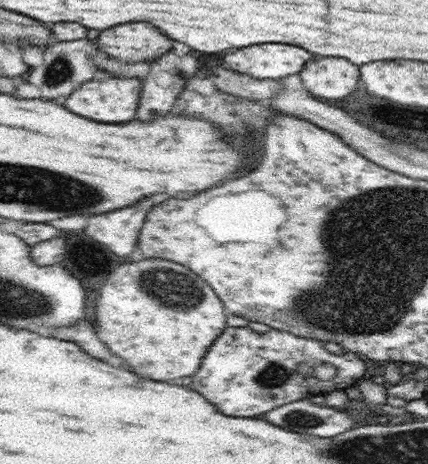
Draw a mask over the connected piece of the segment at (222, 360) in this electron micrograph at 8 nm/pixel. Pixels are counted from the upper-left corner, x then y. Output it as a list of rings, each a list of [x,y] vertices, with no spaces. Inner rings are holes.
[[[248,325],[228,326],[206,352],[200,370],[194,374],[194,388],[222,414],[252,418],[315,394],[345,390],[363,379],[365,372],[366,363],[357,354],[330,347],[318,339],[299,337],[278,329],[258,333]],[[304,362],[329,362],[336,367],[336,376],[329,381],[321,381],[315,376],[304,378],[298,369]]]

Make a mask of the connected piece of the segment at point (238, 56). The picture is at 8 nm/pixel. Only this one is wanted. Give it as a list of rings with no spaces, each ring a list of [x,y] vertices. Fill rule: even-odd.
[[[266,44],[248,46],[234,52],[229,50],[220,63],[239,74],[248,74],[258,79],[281,80],[299,74],[312,57],[310,52],[290,44]]]

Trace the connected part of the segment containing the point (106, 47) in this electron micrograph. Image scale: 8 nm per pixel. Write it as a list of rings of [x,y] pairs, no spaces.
[[[130,22],[104,30],[98,36],[96,46],[126,63],[140,60],[152,63],[172,48],[172,40],[150,22]]]

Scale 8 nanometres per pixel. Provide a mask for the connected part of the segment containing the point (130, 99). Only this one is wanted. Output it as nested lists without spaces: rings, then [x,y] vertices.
[[[106,78],[106,80],[90,80],[80,85],[80,90],[72,92],[72,96],[67,97],[64,106],[84,118],[98,120],[98,122],[108,122],[108,124],[118,124],[124,120],[134,120],[138,100],[140,100],[141,80],[136,78]]]

